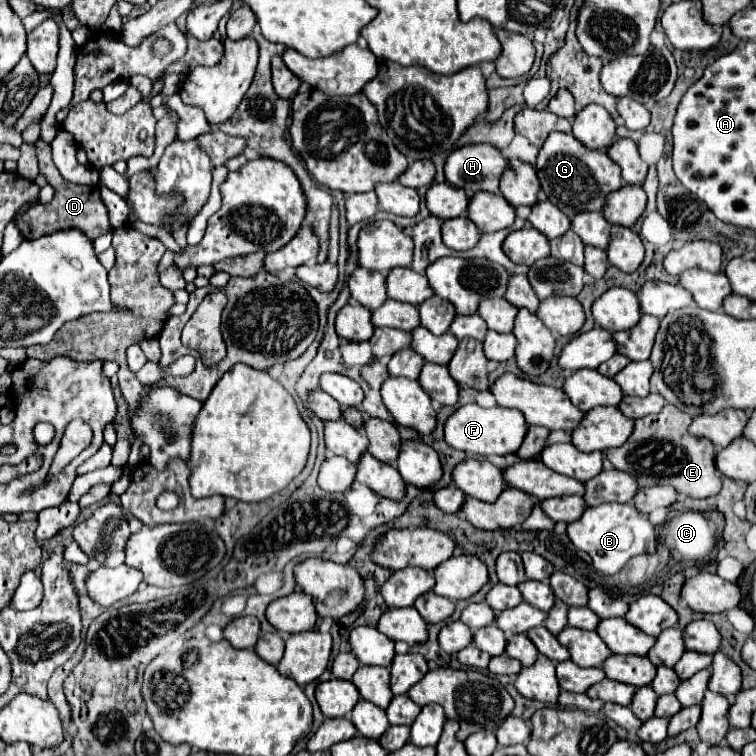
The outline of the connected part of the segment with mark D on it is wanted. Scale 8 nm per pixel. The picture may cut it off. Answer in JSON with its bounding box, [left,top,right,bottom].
[19,140,111,240]

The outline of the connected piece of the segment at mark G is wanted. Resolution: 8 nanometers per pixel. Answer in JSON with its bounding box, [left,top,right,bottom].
[535,132,623,218]

